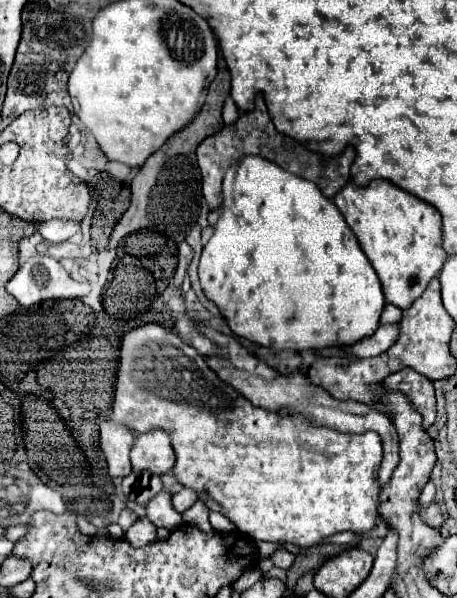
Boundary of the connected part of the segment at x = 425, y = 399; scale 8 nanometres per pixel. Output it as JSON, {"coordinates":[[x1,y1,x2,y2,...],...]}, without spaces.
{"coordinates":[[403,368,383,382,385,392,401,392,409,398,413,408,423,416,423,430,427,430,435,422,435,390,433,382,411,368]]}

